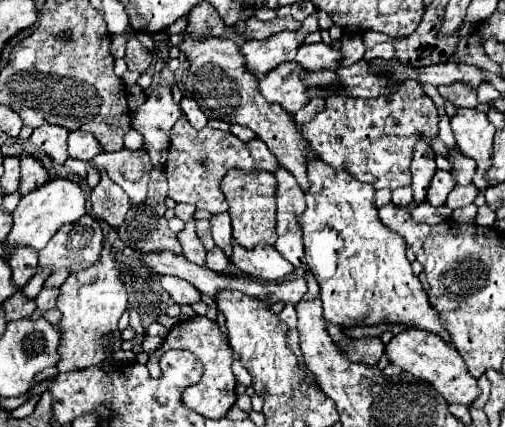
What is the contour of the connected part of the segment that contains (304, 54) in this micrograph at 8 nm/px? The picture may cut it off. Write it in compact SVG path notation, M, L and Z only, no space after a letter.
M309 43L301 45L295 61L309 71L323 71L323 69L337 71L339 63L343 61L343 53L327 43Z

